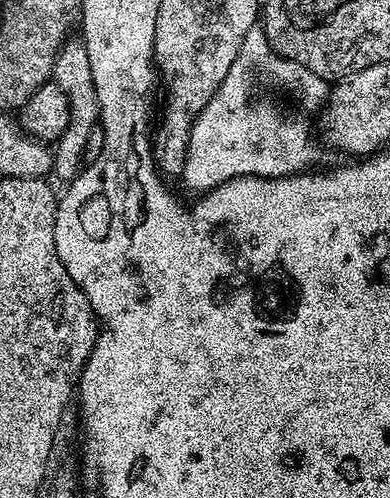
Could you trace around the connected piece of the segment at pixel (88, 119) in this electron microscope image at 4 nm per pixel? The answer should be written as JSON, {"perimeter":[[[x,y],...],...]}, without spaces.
{"perimeter":[[[66,40],[65,44],[57,53],[53,64],[52,84],[67,95],[69,104],[69,118],[67,119],[67,131],[63,131],[61,138],[55,142],[53,149],[53,173],[61,176],[65,183],[72,182],[75,176],[83,168],[84,147],[87,137],[92,129],[98,126],[101,116],[99,115],[99,99],[95,95],[95,79],[91,79],[91,59],[87,59],[87,47],[84,40]]]}

